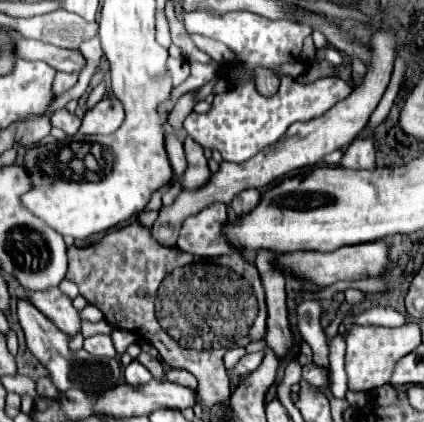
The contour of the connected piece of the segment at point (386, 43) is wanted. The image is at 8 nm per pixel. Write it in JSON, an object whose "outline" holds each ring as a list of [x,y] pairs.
{"outline":[[[378,31],[372,41],[370,41],[370,49],[372,49],[372,61],[368,65],[368,73],[364,77],[364,83],[360,87],[356,87],[352,91],[350,97],[346,97],[344,101],[340,101],[338,105],[334,105],[324,117],[306,121],[306,123],[294,123],[288,127],[288,131],[284,133],[284,137],[280,141],[276,141],[274,145],[262,149],[256,157],[252,157],[250,161],[244,163],[220,163],[220,169],[212,175],[212,179],[198,187],[198,189],[186,189],[182,191],[176,201],[168,207],[162,207],[158,211],[158,219],[154,221],[154,225],[150,227],[152,237],[166,247],[174,247],[178,241],[178,233],[182,227],[182,221],[194,213],[200,213],[202,207],[210,207],[210,203],[224,203],[230,205],[230,201],[244,189],[264,189],[270,183],[274,183],[276,179],[300,169],[300,167],[312,167],[318,161],[322,161],[324,155],[348,147],[358,133],[362,133],[362,129],[368,123],[370,113],[376,109],[378,101],[382,99],[390,75],[392,75],[392,67],[394,67],[394,33],[388,31]]]}

